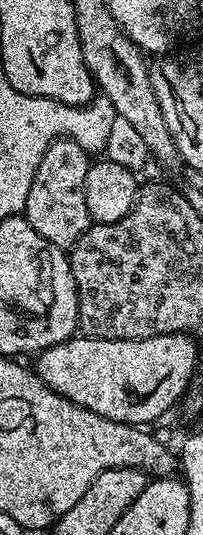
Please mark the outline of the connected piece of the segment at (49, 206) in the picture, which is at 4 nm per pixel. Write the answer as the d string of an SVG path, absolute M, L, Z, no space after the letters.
M59 138L43 152L39 168L35 171L35 180L31 180L31 192L27 192L27 204L23 217L51 244L62 248L71 248L87 233L91 219L87 212L87 172L91 165L91 156L79 144L69 138Z

